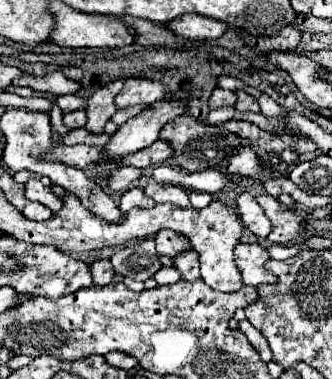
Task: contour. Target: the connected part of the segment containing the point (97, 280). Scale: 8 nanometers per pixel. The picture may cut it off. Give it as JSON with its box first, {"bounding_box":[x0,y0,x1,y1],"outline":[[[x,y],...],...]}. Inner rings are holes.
{"bounding_box":[90,260,114,286],"outline":[[[98,260],[90,266],[92,270],[92,280],[96,286],[106,286],[106,284],[112,284],[114,282],[114,272],[112,272],[112,264],[110,260]]]}

